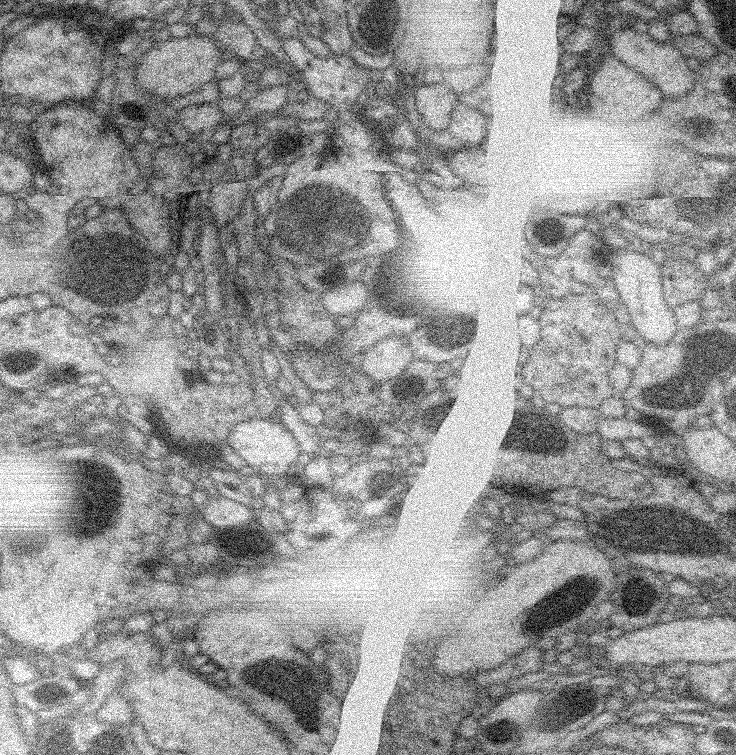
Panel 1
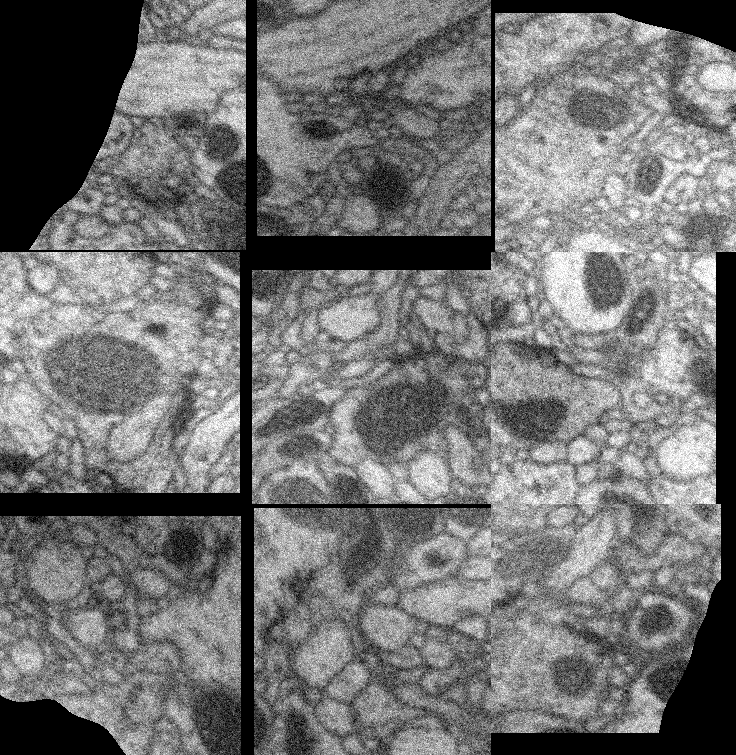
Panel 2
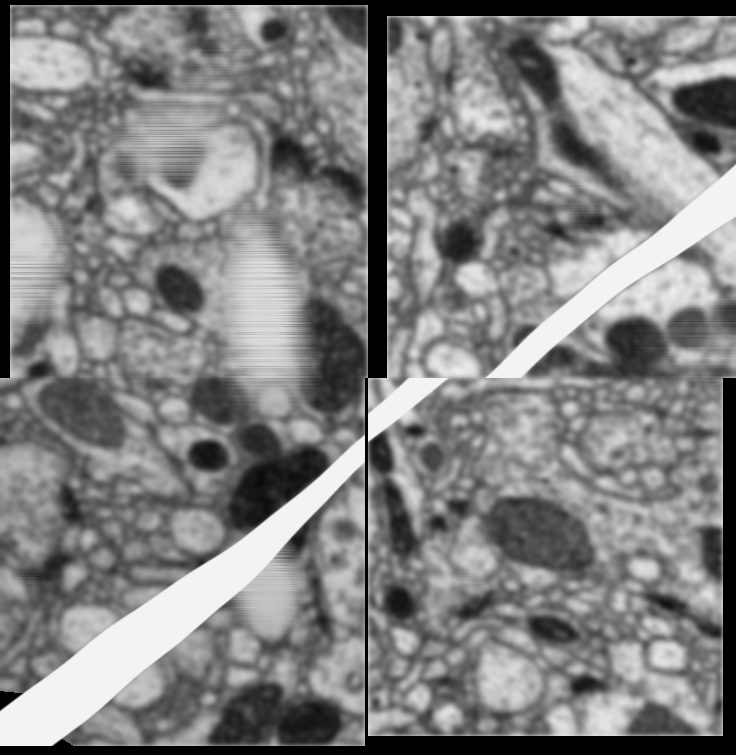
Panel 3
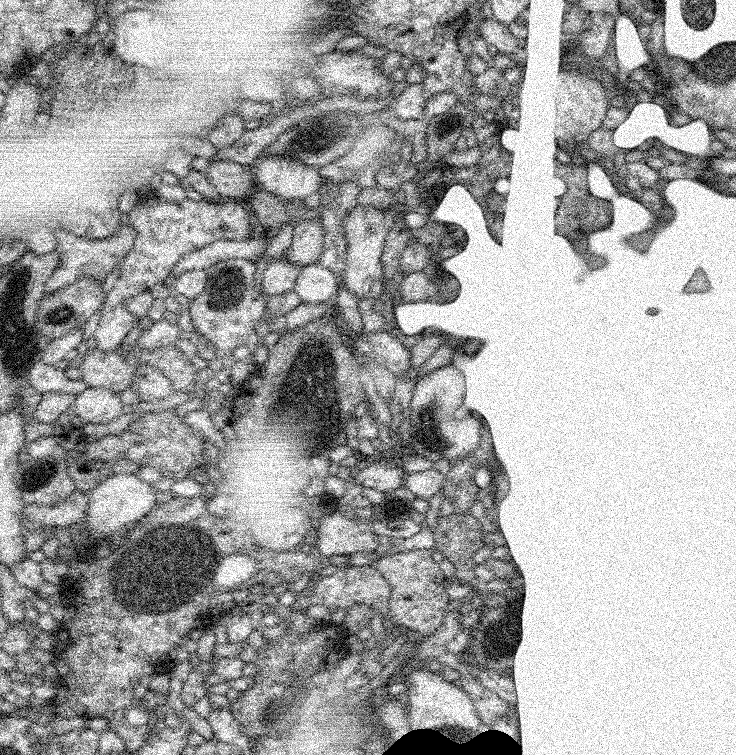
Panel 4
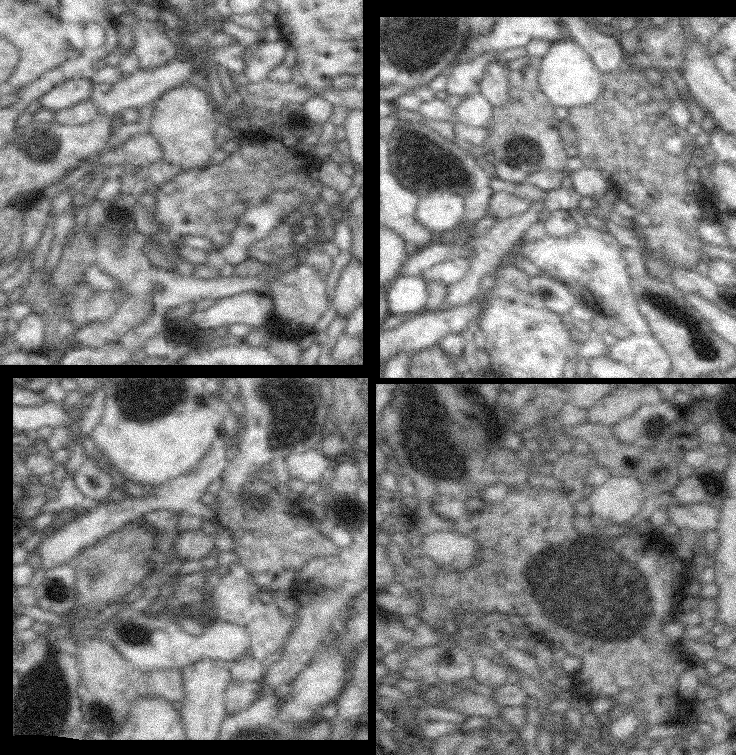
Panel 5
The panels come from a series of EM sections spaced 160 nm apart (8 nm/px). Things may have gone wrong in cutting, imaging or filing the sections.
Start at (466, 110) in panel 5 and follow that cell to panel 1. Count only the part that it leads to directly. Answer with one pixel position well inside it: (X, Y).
(467, 126)

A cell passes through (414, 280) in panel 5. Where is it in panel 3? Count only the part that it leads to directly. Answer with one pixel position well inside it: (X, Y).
(303, 429)

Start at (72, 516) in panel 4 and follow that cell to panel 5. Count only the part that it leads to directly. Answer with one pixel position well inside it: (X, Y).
(700, 518)

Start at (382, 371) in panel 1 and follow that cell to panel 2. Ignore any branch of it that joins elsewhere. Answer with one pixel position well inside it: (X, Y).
(429, 474)

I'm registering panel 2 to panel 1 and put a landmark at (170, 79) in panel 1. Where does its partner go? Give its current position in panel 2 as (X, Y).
(53, 555)

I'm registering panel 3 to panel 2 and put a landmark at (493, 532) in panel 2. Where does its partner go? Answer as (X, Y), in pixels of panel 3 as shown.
(149, 403)

